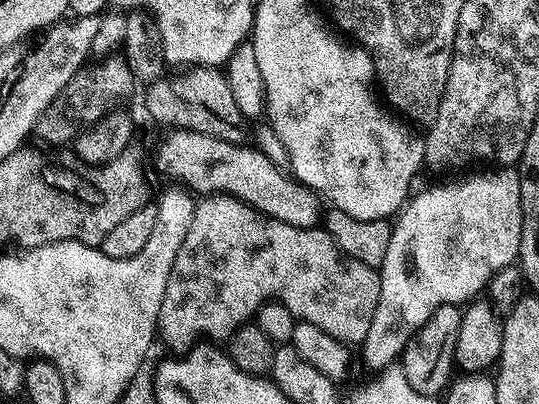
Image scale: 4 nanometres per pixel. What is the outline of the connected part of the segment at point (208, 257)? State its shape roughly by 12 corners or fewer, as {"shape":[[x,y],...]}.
{"shape":[[195,203],[157,335],[178,354],[277,300],[368,338],[379,269],[325,227]]}

